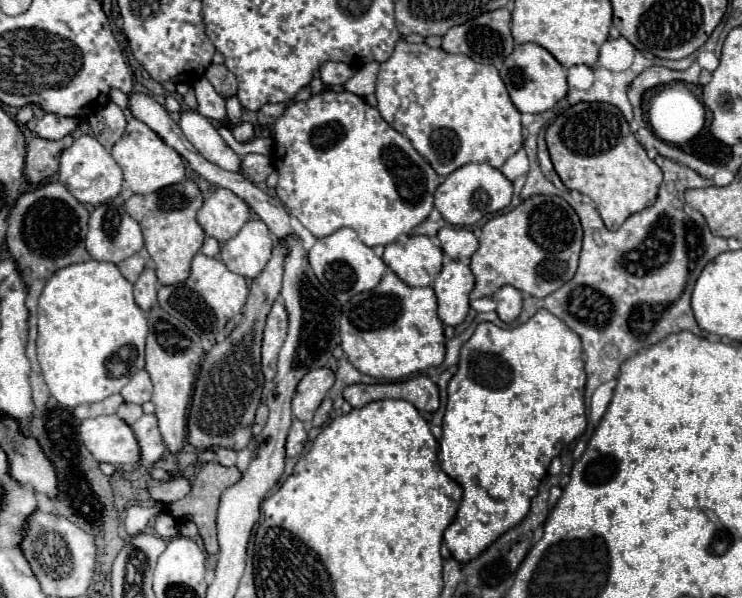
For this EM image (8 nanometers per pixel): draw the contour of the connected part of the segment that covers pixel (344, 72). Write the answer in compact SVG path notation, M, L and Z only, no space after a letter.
M329 61L321 67L321 79L325 85L343 85L353 77L353 69L347 63Z

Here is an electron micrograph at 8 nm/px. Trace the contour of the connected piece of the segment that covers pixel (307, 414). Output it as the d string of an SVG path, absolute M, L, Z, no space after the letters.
M319 367L309 371L297 385L295 397L291 401L291 409L293 415L303 421L303 423L311 423L315 409L321 405L321 401L325 399L325 395L329 393L329 389L335 383L335 373L331 369Z

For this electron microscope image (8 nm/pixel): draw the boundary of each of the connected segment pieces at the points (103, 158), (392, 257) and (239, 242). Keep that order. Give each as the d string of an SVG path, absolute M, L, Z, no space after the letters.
M81 135L75 143L63 151L59 167L59 183L81 203L101 205L121 193L121 167L111 157L111 153L93 137Z
M411 235L387 245L383 261L409 287L425 287L439 275L443 253L431 237Z
M251 219L233 239L221 245L221 261L229 271L253 279L265 269L271 259L271 249L273 239L267 225L261 219Z

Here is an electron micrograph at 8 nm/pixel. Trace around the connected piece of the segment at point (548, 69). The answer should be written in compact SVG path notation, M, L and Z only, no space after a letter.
M537 43L517 45L515 51L503 61L499 75L511 95L513 105L521 113L545 113L567 95L567 69Z

